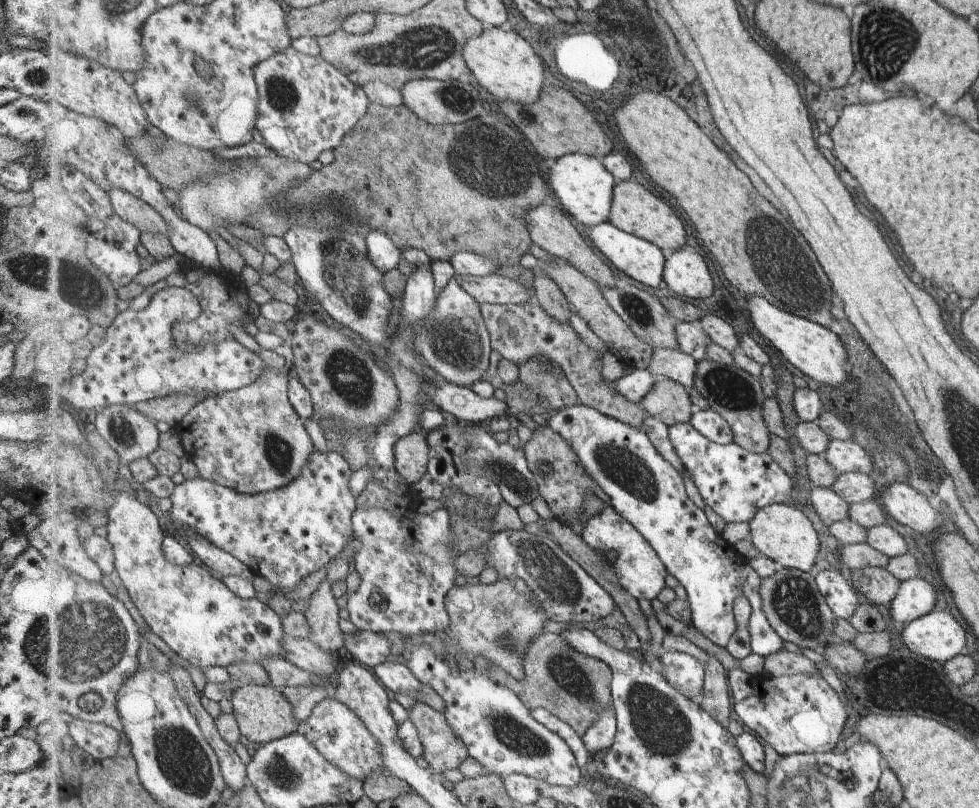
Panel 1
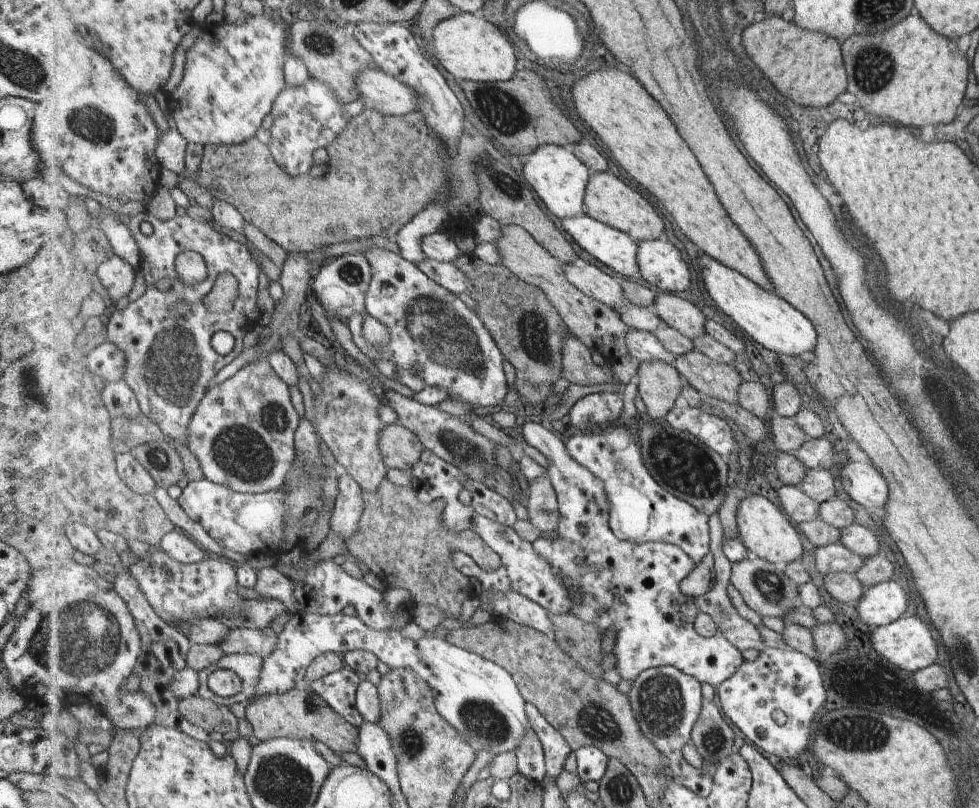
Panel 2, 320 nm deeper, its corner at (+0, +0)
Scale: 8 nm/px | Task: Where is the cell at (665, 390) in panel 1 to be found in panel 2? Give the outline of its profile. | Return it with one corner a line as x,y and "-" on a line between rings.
664,360
640,361
637,369
637,395
643,400
647,418
666,418
681,392
678,368

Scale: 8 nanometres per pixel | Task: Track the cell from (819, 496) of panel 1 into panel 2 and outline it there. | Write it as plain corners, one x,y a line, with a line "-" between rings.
783,485
778,490
778,498
791,522
800,525
820,516
820,504
805,494
799,485

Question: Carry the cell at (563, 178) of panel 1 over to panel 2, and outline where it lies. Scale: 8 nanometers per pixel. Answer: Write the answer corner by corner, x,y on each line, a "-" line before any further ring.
544,144
535,149
523,159
522,173
527,182
541,198
542,202
559,219
575,216
581,211
585,212
584,201
591,172
573,154
570,148
556,144

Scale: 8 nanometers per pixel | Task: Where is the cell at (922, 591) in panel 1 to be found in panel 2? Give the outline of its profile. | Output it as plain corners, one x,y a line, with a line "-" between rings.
896,578
866,588
856,603
861,620
872,627
891,624
905,612
908,591
903,581

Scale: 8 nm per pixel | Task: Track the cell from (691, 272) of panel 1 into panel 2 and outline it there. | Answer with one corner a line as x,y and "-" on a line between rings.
665,233
655,240
639,241
637,258
642,278
651,286
656,286
659,291
674,293
683,292
683,290
689,288
689,284
691,284
691,270
687,266
687,260
679,252
679,248
673,242
667,240

